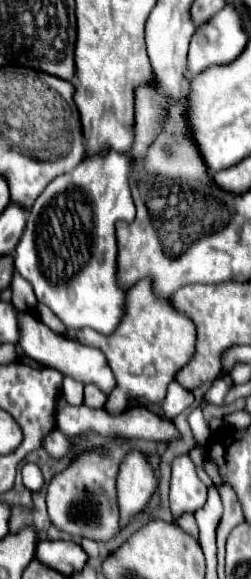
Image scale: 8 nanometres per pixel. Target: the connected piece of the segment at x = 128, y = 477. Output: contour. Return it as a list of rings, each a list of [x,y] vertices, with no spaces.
[[[130,451],[122,459],[116,481],[116,503],[120,511],[120,527],[126,527],[150,501],[158,487],[154,467],[140,451]]]

